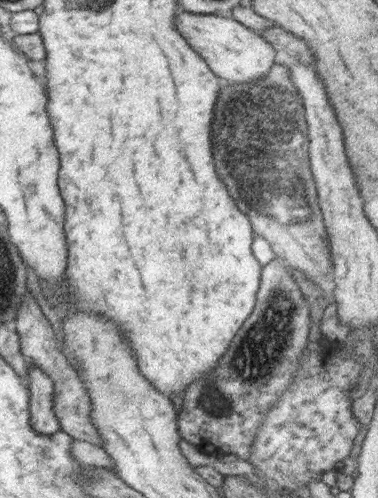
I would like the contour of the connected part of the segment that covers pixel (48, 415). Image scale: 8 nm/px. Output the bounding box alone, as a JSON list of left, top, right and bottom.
[28,361,61,435]

